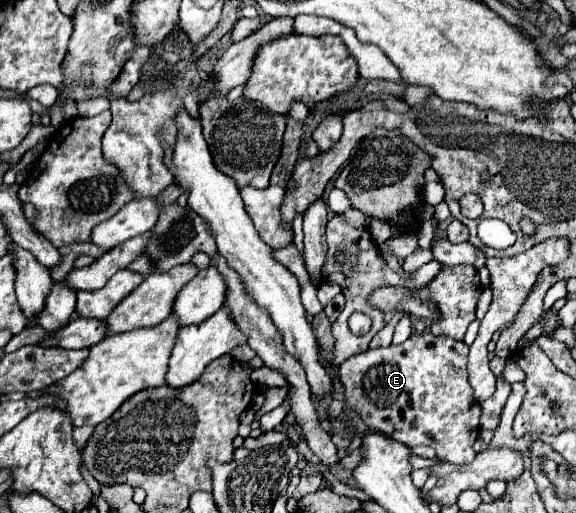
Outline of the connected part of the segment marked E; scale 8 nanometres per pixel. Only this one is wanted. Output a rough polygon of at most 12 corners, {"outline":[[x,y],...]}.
{"outline":[[421,332],[339,368],[369,428],[475,458],[465,342]]}

